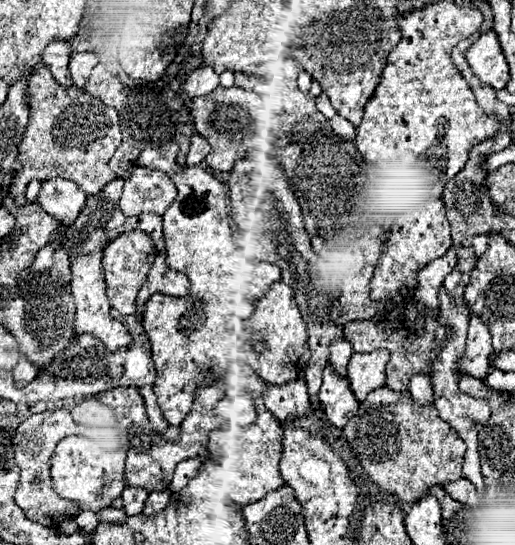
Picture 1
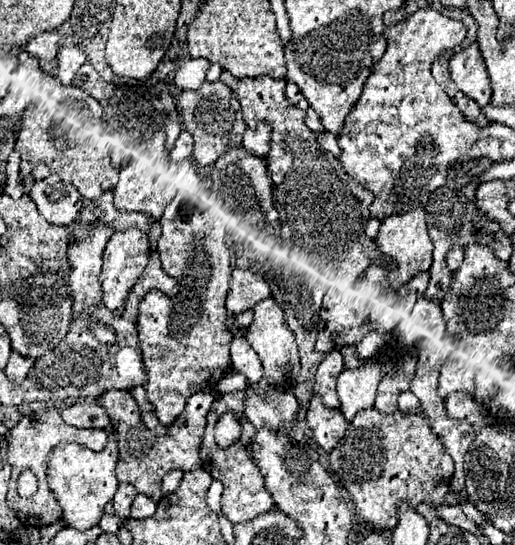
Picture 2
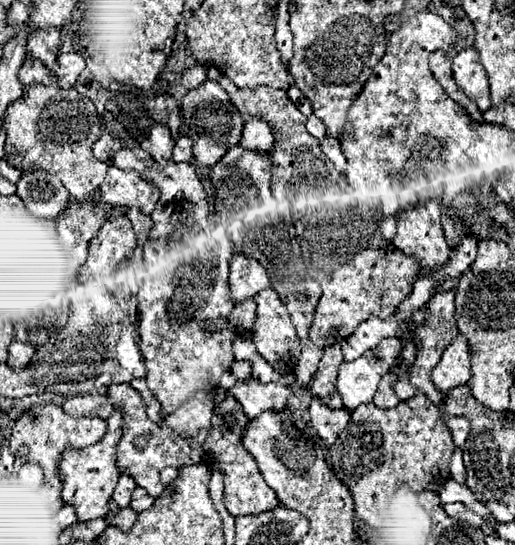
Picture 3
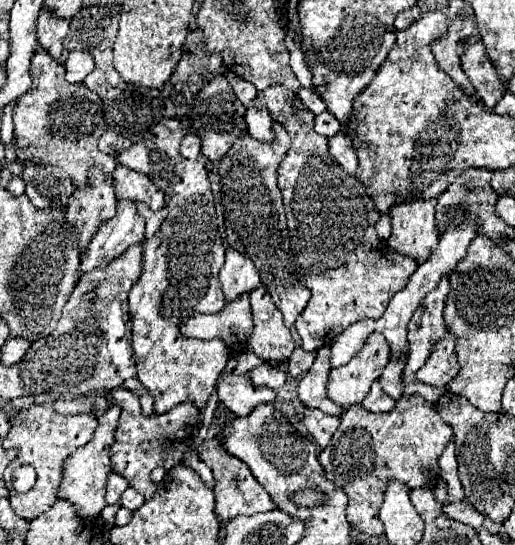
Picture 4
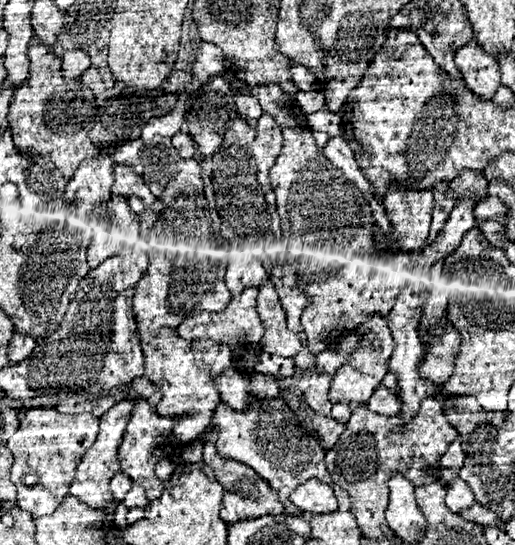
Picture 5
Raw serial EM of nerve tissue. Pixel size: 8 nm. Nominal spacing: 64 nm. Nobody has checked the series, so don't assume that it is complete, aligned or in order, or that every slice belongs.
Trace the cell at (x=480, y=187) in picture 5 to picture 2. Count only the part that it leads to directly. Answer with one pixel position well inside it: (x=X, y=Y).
(x=453, y=220)

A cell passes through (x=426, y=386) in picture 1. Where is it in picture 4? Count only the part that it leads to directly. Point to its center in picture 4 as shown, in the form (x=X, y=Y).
(x=390, y=382)

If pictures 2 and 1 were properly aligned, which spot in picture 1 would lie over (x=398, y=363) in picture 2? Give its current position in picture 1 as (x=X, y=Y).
(x=408, y=340)

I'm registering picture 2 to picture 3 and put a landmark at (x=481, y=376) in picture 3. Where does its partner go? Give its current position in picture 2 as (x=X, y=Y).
(x=483, y=378)

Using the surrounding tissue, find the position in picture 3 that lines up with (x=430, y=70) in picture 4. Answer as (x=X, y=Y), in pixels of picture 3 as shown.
(x=423, y=72)

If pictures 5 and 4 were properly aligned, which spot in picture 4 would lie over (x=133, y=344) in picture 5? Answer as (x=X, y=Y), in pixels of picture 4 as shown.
(x=127, y=343)

